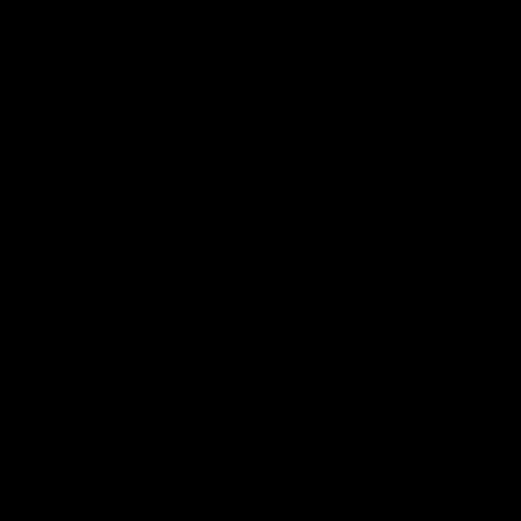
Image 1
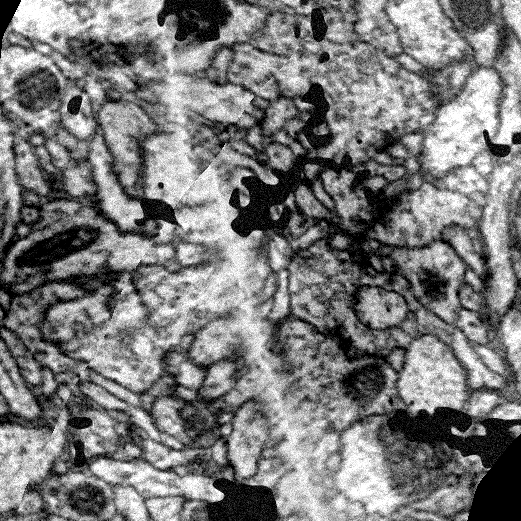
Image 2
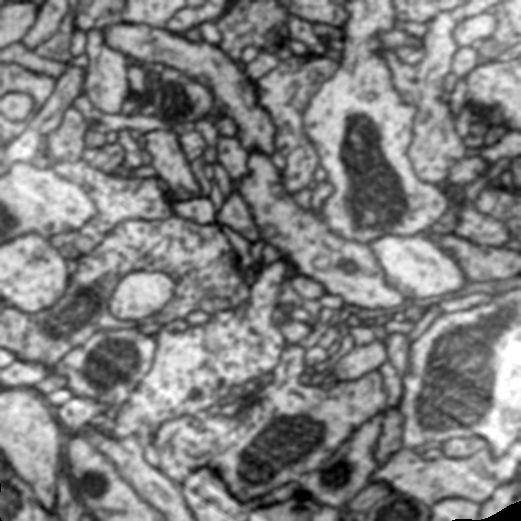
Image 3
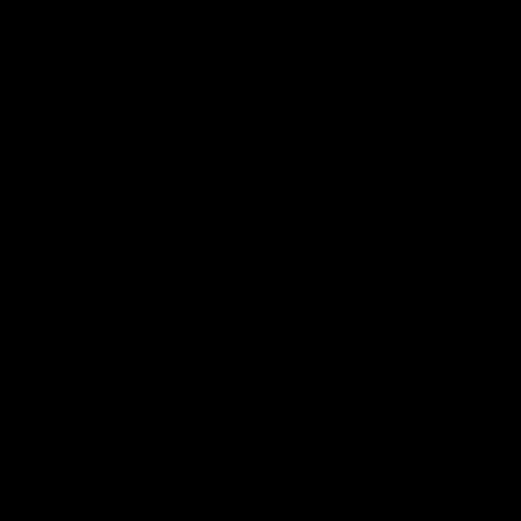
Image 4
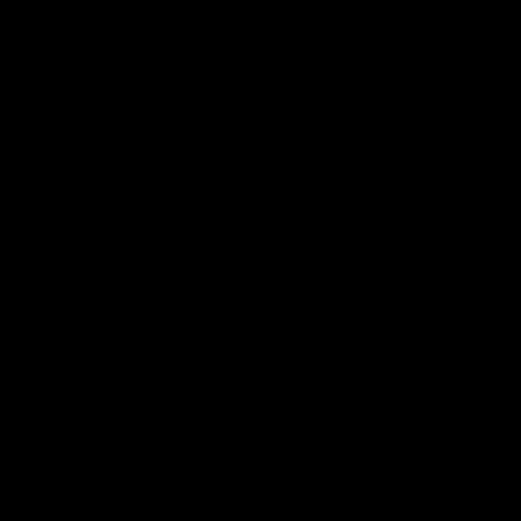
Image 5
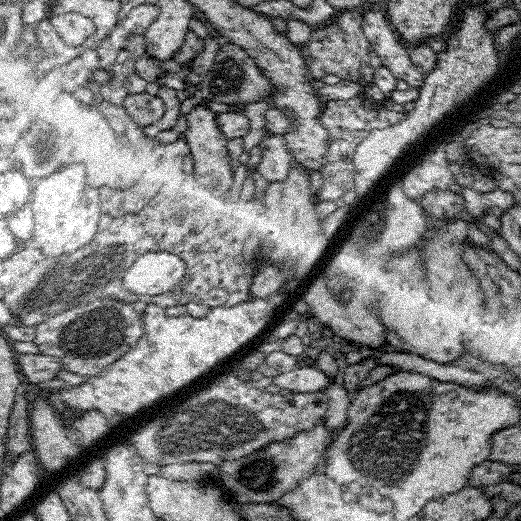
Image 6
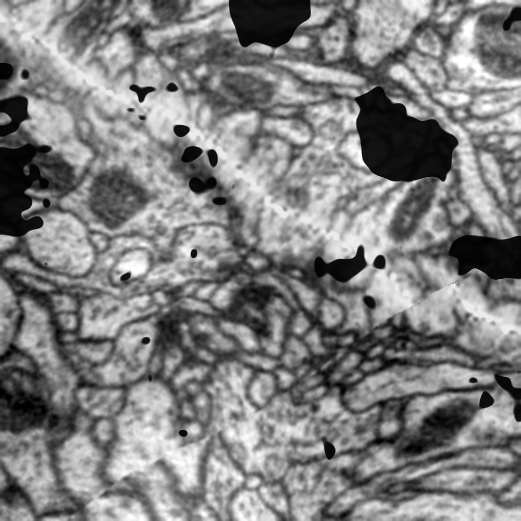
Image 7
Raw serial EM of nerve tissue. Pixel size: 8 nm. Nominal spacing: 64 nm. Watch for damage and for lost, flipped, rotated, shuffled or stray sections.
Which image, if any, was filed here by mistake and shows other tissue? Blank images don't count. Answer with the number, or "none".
none

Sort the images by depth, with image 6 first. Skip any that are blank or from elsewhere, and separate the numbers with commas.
6, 3, 2, 7

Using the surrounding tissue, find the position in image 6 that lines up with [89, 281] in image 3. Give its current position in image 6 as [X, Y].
[114, 245]

